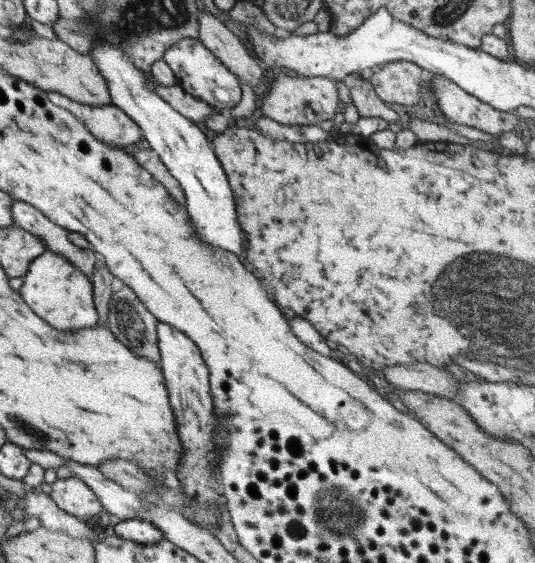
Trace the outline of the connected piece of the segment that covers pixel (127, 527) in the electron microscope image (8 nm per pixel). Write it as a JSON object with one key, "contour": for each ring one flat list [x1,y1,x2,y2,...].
{"contour":[[139,518,114,520,106,533,142,545,157,544,164,539,163,533,155,527,155,524]]}

